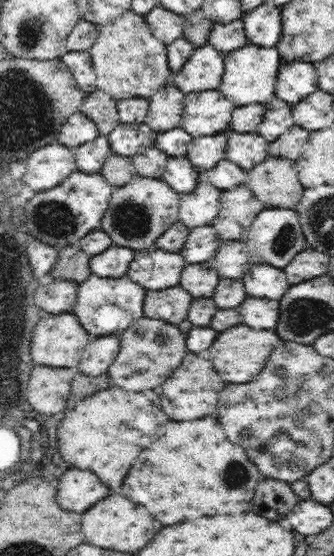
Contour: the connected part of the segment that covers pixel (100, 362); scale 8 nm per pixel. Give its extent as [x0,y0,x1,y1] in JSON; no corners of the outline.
[78,334,120,376]

